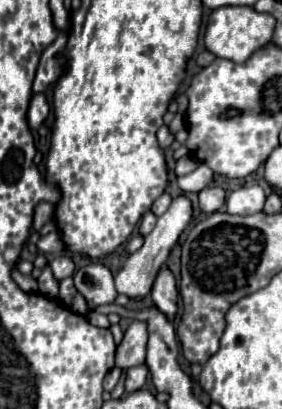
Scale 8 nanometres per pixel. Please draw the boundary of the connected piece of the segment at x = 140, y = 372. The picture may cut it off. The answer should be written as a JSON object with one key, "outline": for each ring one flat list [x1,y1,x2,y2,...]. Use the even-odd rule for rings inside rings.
{"outline":[[139,365,139,367,131,367,127,369,127,379,125,379,125,391,127,393,133,393,133,391,139,391,145,381,147,381,147,365]]}

